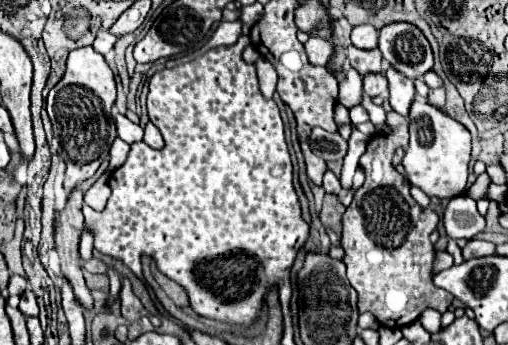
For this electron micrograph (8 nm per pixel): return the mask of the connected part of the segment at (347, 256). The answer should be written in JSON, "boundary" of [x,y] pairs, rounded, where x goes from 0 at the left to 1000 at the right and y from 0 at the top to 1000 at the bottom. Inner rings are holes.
{"boundary":[[[764,325],[764,348],[772,365],[772,388],[736,394],[724,412],[720,446],[709,458],[709,487],[720,510],[717,533],[697,557],[693,591],[677,614],[677,667],[673,667],[673,719],[677,719],[677,765],[685,777],[689,829],[705,846],[705,904],[732,904],[752,945],[791,951],[839,899],[854,893],[866,910],[882,899],[894,858],[878,841],[866,841],[850,823],[850,759],[854,759],[854,713],[846,701],[846,678],[862,655],[862,620],[850,603],[831,609],[819,580],[807,568],[803,528],[780,499],[772,481],[772,452],[780,429],[803,423],[803,348],[783,325]]]}

